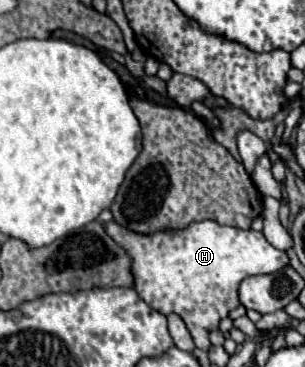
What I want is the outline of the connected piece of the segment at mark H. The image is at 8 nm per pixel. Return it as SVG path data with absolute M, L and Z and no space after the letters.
M205 219L205 221L193 221L189 223L189 227L185 229L167 229L167 231L157 231L153 235L141 235L135 231L125 229L123 225L119 225L117 221L107 221L105 225L107 235L125 249L125 253L131 259L131 273L133 273L133 289L137 291L137 295L157 313L161 315L169 315L169 313L177 313L191 337L195 347L207 351L211 347L209 341L209 333L219 329L219 321L225 319L229 315L229 311L237 309L237 293L239 293L239 285L245 277L251 275L263 275L263 273L275 273L279 271L279 267L289 265L287 253L275 249L273 245L267 243L267 239L263 237L263 233L259 231L251 231L251 229L237 229L237 227L229 227L229 225L219 225L217 221Z

